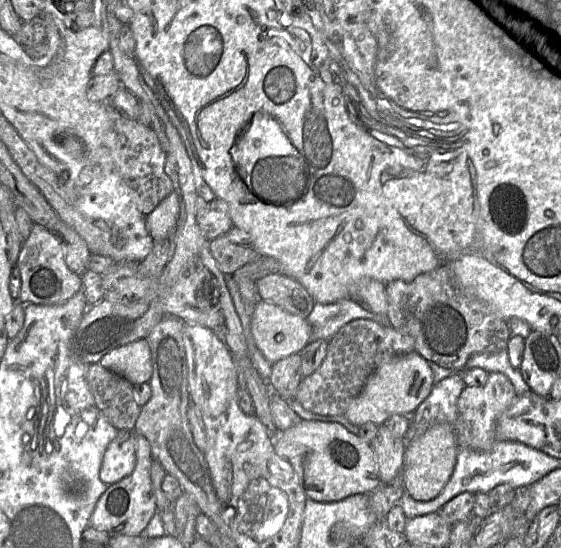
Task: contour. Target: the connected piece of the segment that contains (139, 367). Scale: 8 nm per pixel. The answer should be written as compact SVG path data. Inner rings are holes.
M146 338L109 351L100 359L99 363L134 386L148 383L152 377L151 351Z

